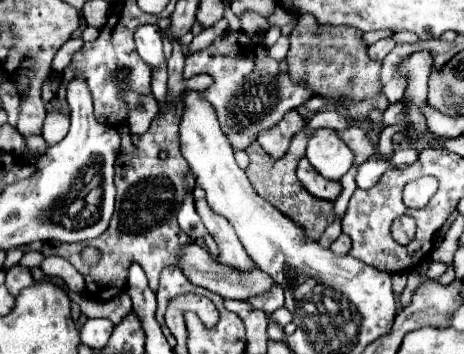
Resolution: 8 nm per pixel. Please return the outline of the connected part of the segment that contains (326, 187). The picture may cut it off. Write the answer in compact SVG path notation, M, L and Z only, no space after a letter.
M308 158L300 160L298 164L298 180L304 184L304 188L308 192L312 192L312 196L324 198L324 200L338 200L340 192L342 192L342 184L334 182L334 180L326 180L324 176L320 176L314 166L308 162Z

